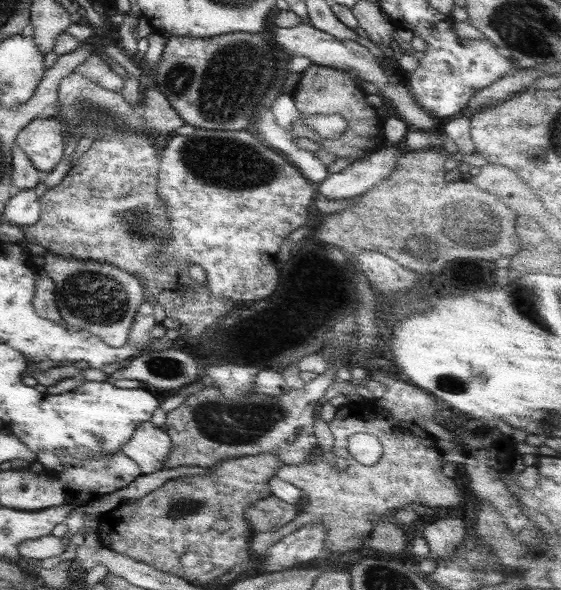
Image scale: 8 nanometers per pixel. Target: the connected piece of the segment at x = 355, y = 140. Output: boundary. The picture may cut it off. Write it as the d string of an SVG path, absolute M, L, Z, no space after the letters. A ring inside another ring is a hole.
M309 65L301 71L292 91L295 110L299 112L300 118L291 124L289 128L291 136L293 138L309 138L320 149L325 150L325 152L331 152L337 159L349 159L353 156L358 159L361 155L365 155L366 152L374 152L376 148L380 148L385 143L381 132L383 119L366 102L367 95L353 81L354 77L355 75L339 69L317 65ZM317 114L323 116L338 114L341 116L347 124L343 135L331 140L325 140L313 133L313 130L309 129L309 125L301 119L301 116Z

